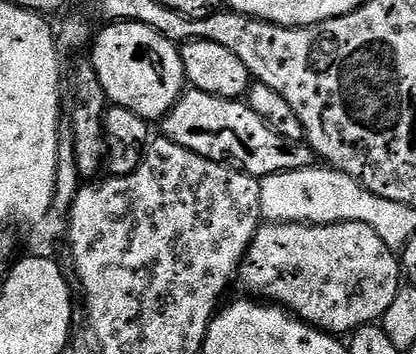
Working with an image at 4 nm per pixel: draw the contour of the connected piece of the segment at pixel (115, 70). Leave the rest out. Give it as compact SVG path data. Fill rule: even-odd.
M117 21L105 26L101 33L99 30L90 47L90 64L98 75L98 83L102 83L102 91L106 91L113 106L134 111L134 115L149 123L163 122L165 115L186 92L177 42L166 39L154 31L154 27L142 23Z

